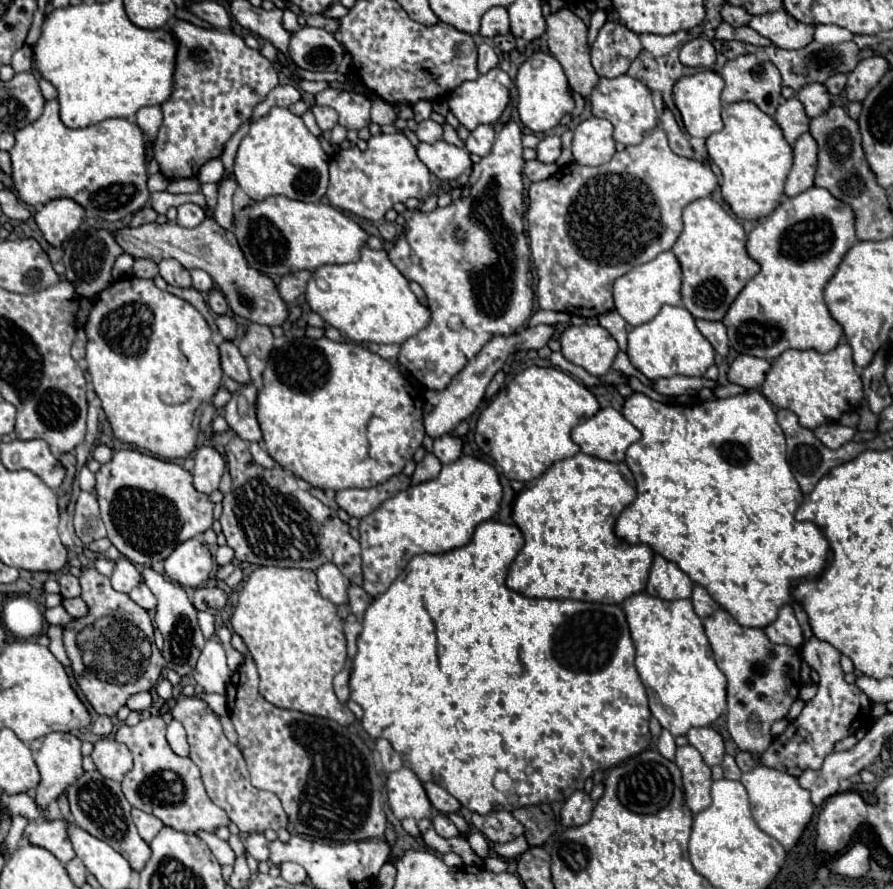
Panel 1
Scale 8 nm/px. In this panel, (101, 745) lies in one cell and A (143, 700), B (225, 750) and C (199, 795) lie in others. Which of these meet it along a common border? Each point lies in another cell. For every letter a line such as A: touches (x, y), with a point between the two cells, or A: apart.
A: apart
B: apart
C: touches (130, 753)

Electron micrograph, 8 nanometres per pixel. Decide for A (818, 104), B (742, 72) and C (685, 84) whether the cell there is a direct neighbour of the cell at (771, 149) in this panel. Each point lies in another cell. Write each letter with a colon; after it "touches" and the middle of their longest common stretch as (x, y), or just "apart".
A: apart
B: touches (752, 103)
C: touches (721, 120)

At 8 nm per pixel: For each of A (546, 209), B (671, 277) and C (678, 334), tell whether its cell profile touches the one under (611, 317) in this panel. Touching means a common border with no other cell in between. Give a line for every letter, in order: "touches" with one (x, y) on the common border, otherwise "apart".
A: touches (606, 312)
B: touches (622, 317)
C: touches (627, 340)

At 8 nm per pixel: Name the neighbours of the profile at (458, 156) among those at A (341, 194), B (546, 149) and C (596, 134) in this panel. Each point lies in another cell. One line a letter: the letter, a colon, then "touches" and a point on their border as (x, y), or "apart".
A: touches (423, 163)
B: apart
C: apart

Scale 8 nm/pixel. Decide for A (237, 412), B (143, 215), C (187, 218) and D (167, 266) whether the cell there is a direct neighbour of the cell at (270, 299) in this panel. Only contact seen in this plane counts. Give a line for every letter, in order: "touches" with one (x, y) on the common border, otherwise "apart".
A: apart
B: touches (140, 225)
C: touches (189, 227)
D: touches (182, 264)

